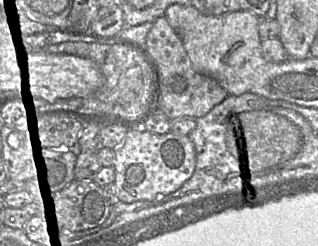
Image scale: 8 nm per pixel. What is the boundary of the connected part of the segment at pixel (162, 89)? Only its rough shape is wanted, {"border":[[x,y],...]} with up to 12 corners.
{"border":[[164,16],[141,48],[157,75],[150,112],[197,119],[228,94],[192,66]]}

